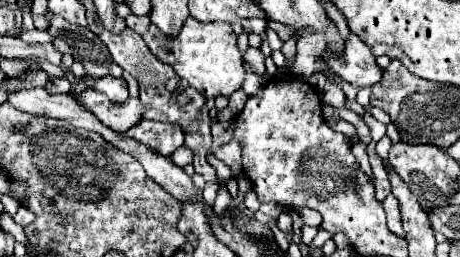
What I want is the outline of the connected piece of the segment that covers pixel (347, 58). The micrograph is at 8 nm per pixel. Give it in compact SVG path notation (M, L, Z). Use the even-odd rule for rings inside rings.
M353 32L345 38L341 54L331 50L325 50L323 54L327 54L327 66L353 86L373 86L381 80L383 70L377 66L371 48Z

